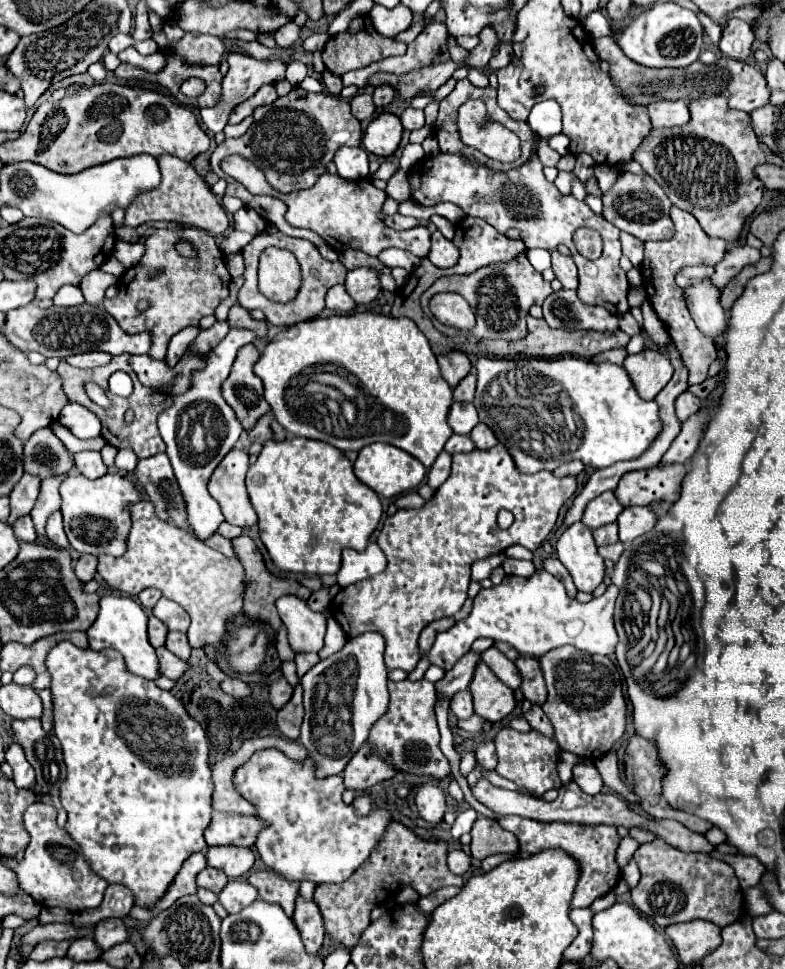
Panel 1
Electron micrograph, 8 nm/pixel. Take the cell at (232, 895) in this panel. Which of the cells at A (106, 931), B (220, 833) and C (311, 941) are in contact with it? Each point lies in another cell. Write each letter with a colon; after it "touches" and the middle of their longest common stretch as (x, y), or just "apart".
A: apart
B: apart
C: apart

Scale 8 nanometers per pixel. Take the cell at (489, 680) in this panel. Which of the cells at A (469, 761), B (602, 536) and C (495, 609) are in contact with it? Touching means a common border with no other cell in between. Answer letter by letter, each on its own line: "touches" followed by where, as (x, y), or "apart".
A: apart
B: apart
C: apart

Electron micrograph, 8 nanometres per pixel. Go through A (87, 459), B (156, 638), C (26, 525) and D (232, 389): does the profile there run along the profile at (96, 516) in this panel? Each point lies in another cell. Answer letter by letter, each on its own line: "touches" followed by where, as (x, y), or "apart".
A: touches (90, 478)
B: apart
C: apart
D: apart

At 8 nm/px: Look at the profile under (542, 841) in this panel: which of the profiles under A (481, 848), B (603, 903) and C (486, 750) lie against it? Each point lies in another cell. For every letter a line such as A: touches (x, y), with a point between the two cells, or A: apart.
A: touches (511, 832)
B: touches (600, 897)
C: apart

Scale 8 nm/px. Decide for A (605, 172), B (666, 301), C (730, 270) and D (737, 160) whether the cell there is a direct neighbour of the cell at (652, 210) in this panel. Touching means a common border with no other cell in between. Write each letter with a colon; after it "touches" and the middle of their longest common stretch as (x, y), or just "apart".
A: touches (613, 183)
B: touches (672, 232)
C: apart
D: touches (661, 188)

